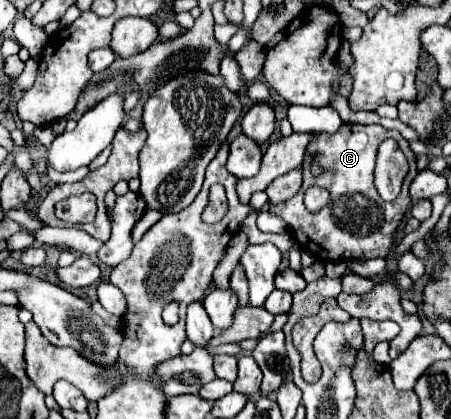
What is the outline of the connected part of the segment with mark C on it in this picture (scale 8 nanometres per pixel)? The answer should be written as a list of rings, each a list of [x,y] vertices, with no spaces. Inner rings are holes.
[[[342,124],[334,134],[326,134],[326,132],[316,134],[308,144],[302,162],[304,184],[300,188],[300,194],[296,194],[296,198],[288,202],[270,206],[270,212],[280,216],[292,228],[292,234],[298,240],[298,244],[308,252],[312,252],[316,258],[336,262],[336,260],[352,260],[352,258],[388,256],[394,244],[394,236],[412,206],[412,200],[408,196],[408,186],[418,174],[418,170],[416,170],[414,152],[406,148],[408,142],[400,136],[400,146],[404,152],[408,152],[410,172],[402,184],[400,196],[394,202],[384,202],[374,188],[374,148],[380,146],[380,142],[386,138],[394,138],[394,132],[382,128],[380,124],[360,126],[358,130],[354,130],[352,124]],[[314,156],[326,170],[318,178],[312,176],[310,172],[310,162]],[[310,186],[320,186],[330,192],[330,202],[316,214],[310,214],[304,206],[304,190],[308,190]]]

